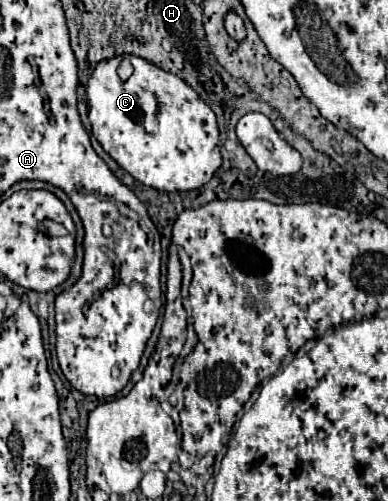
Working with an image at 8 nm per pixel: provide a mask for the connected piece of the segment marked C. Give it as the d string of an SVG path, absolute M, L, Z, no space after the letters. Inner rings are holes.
M115 56L105 62L99 62L87 82L87 106L91 132L103 150L135 180L145 186L177 192L177 190L195 190L211 180L213 172L221 166L219 152L219 128L213 110L201 100L201 96L187 86L179 76L161 70L153 62L147 62L139 56ZM123 58L129 58L133 64L133 76L121 80L117 68Z

